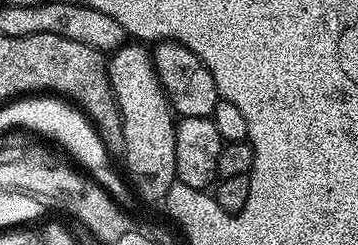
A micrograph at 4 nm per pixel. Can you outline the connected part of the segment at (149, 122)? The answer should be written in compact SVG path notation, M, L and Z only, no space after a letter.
M128 42L107 60L107 73L111 79L111 89L115 92L115 103L119 116L123 119L122 159L127 159L127 172L130 183L140 201L166 201L167 191L177 180L177 117L171 101L163 90L159 75L155 72L152 53L147 52L142 43Z

